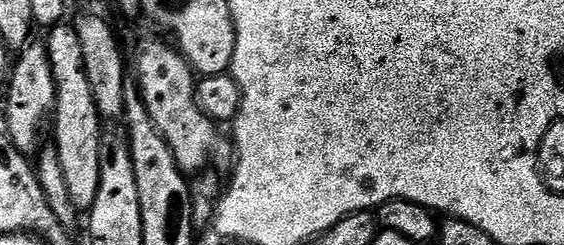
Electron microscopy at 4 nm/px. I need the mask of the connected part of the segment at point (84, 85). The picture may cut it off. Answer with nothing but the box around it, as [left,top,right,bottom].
[46,24,102,211]

